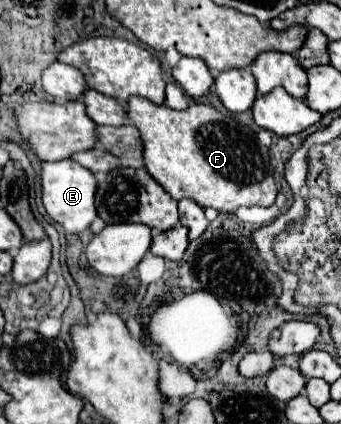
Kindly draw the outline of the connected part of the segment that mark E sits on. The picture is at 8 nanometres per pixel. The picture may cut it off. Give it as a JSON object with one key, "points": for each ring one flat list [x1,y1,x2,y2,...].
{"points":[[63,159,55,163,43,163,43,205,47,213,65,227,69,233,81,233,89,229,93,219,97,217,97,207,95,207,95,191,97,191,97,179,95,175,79,165,73,159]]}

